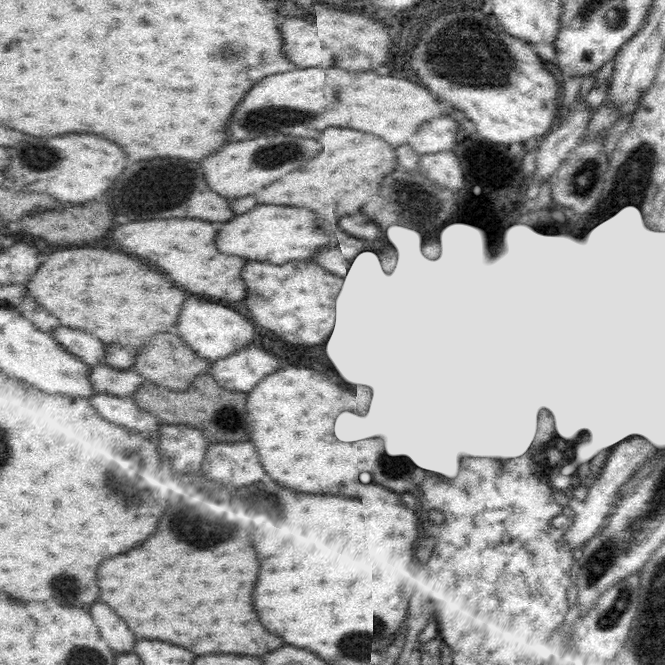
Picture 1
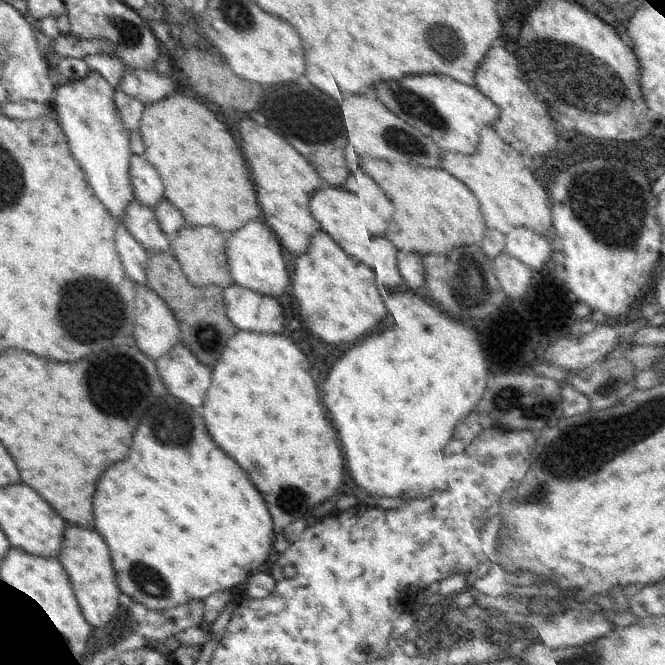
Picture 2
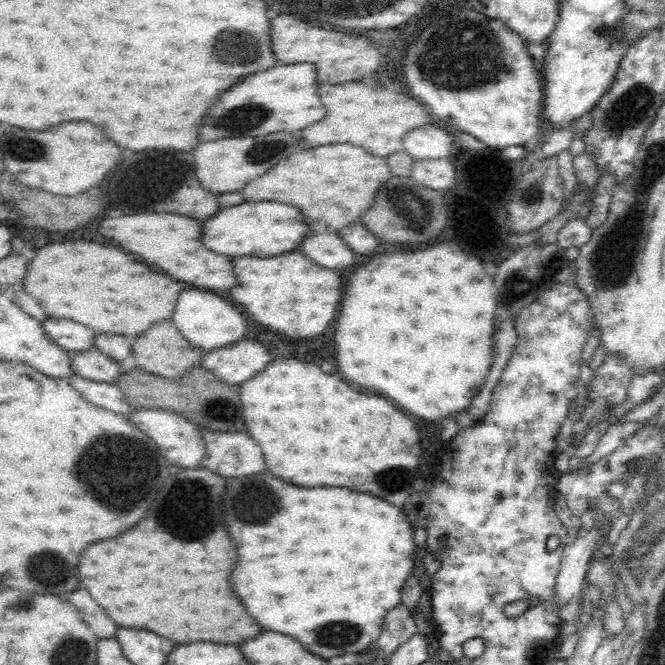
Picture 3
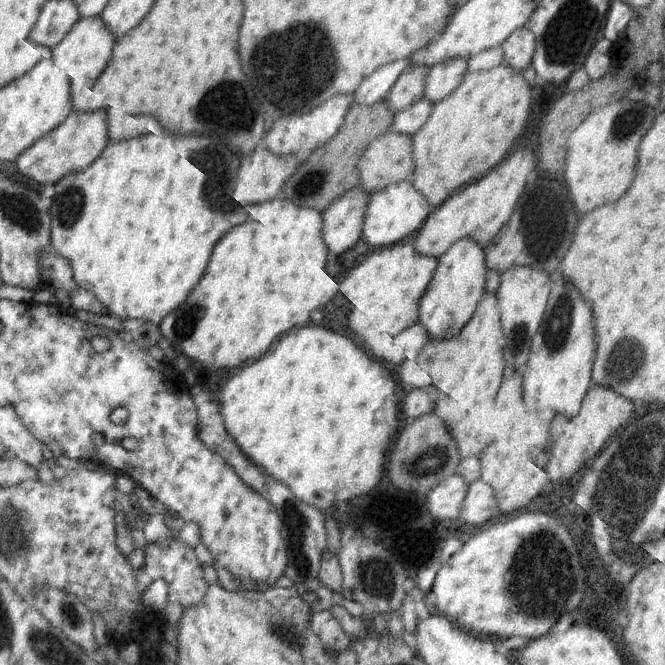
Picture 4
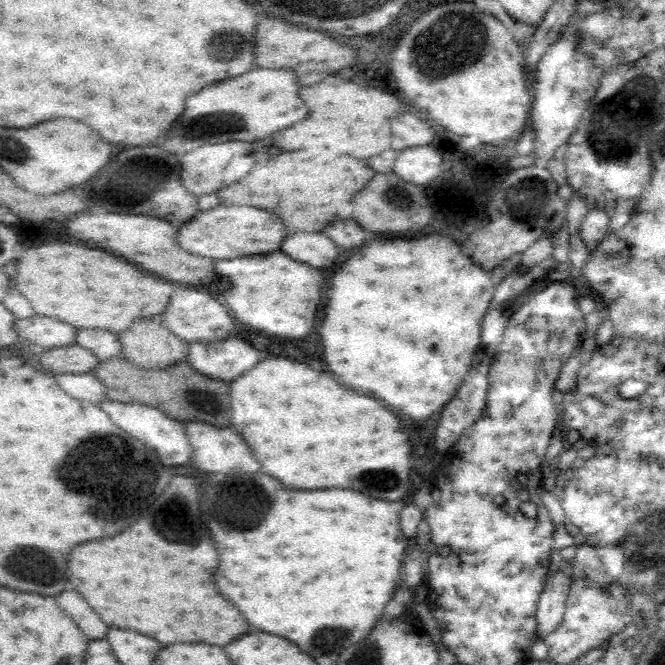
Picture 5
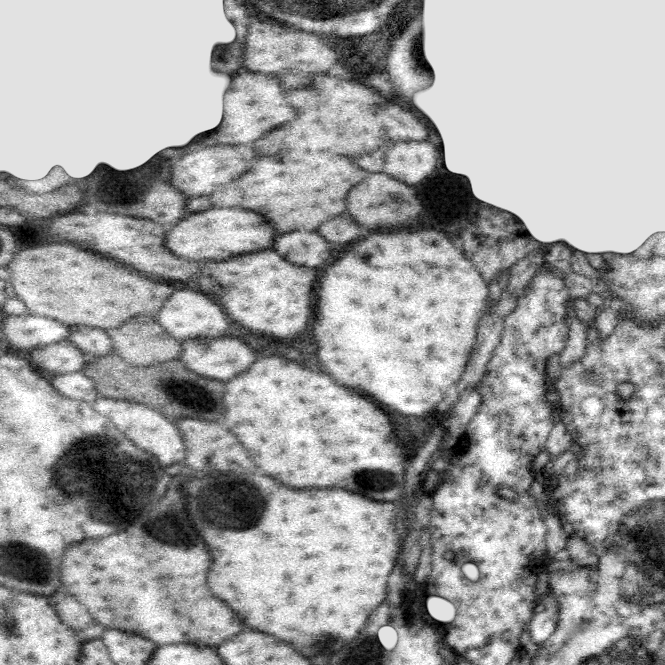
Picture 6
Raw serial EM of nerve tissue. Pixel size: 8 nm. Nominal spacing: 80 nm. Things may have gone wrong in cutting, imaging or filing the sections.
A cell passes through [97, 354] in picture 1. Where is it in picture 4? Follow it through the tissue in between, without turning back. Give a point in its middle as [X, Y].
[441, 79]

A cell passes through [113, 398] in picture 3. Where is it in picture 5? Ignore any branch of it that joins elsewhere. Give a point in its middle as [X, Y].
[84, 387]

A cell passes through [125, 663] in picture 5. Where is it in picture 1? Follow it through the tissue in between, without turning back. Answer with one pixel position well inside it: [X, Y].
[165, 663]

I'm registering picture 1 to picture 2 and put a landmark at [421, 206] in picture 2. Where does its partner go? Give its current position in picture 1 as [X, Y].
[323, 193]

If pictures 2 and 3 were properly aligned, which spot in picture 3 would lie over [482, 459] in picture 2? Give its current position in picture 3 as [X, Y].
[542, 336]

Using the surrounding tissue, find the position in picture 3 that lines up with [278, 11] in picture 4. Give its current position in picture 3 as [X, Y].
[72, 512]

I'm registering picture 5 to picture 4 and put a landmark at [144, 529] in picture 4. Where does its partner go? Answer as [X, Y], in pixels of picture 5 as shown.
[589, 426]

